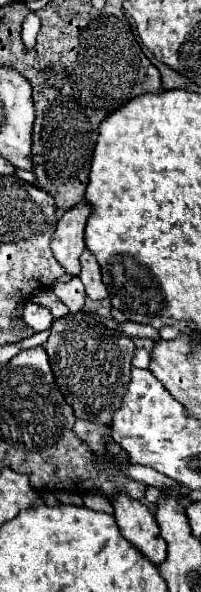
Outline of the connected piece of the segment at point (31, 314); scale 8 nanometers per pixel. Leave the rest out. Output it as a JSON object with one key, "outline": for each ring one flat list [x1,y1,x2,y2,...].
{"outline":[[28,303,26,305,22,319,34,331,44,331,44,329,50,329,50,325,52,325,52,313,50,313,50,309,42,307,42,305,36,305,36,303]]}

